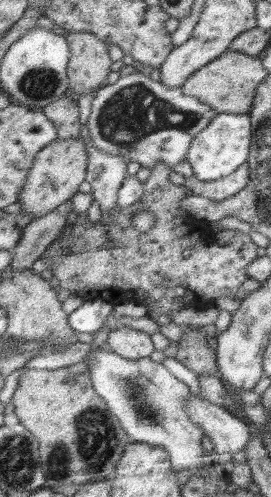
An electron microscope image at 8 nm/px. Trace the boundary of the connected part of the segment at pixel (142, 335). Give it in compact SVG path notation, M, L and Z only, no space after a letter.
M129 326L113 327L108 334L107 342L111 351L132 360L152 356L154 342L150 334Z

